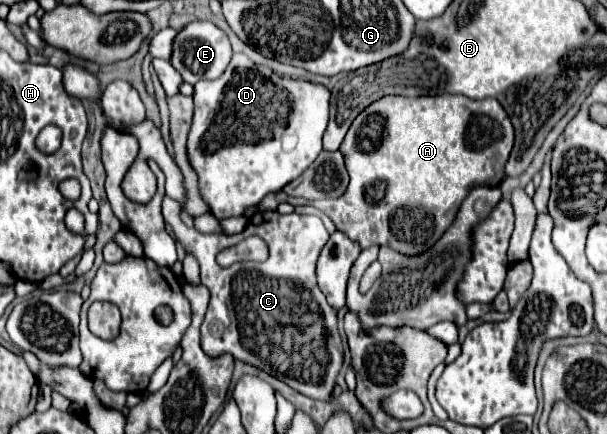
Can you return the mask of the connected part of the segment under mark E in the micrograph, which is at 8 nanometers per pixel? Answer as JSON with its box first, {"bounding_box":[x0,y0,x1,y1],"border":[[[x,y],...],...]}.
{"bounding_box":[172,20,232,84],"border":[[[194,20],[190,24],[186,24],[174,38],[172,42],[172,66],[180,72],[182,80],[196,84],[198,80],[214,80],[222,74],[222,70],[226,70],[228,62],[232,58],[232,48],[228,42],[228,36],[214,26],[212,22],[202,22],[202,20]]]}

